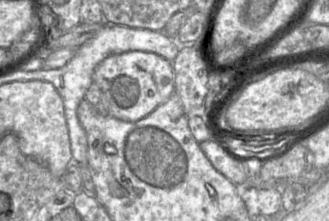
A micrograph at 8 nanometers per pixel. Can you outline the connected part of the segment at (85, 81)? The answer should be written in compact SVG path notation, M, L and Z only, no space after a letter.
M105 24L100 32L84 43L76 51L75 56L62 68L53 70L17 71L16 81L45 81L54 85L64 103L64 112L69 132L72 151L72 161L81 165L88 165L87 135L81 126L77 109L80 102L85 99L85 94L93 83L93 74L98 65L110 55L118 55L129 51L143 51L157 54L168 61L173 62L180 50L179 43L164 33L164 31L153 31L150 29L132 28L128 26Z

